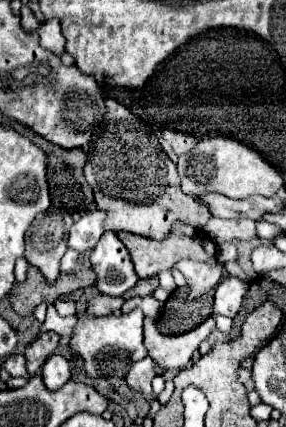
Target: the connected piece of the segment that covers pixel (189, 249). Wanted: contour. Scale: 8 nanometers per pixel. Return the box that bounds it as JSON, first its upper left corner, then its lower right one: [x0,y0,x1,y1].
[118,226,216,278]

